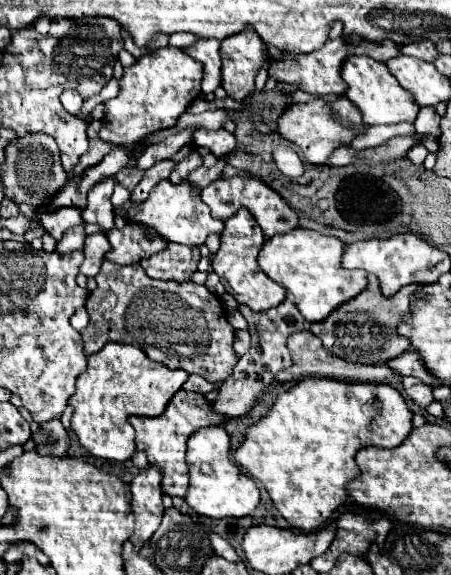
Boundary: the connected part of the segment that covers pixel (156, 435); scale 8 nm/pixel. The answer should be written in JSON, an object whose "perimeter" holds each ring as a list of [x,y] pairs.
{"perimeter":[[[182,389],[172,397],[172,401],[168,403],[162,415],[158,417],[132,415],[130,425],[136,431],[136,451],[144,451],[148,455],[148,463],[156,465],[162,471],[164,495],[182,497],[188,491],[188,467],[184,461],[188,437],[202,427],[222,425],[222,417],[212,411],[212,405],[204,399],[204,395]]]}

